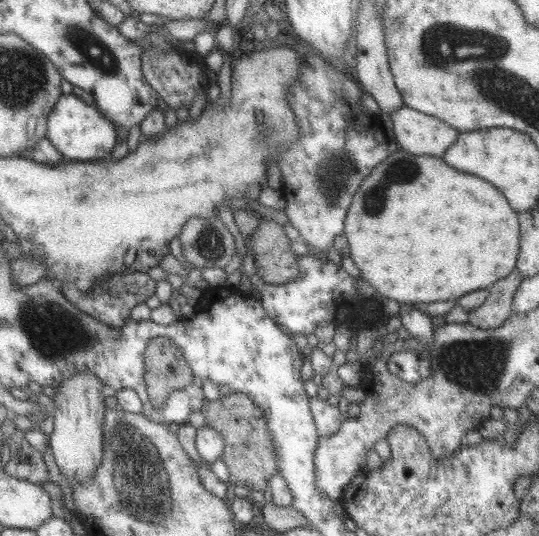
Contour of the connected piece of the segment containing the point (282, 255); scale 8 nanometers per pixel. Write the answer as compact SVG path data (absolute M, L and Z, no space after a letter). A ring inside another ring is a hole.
M263 219L250 235L255 273L268 286L282 286L299 275L297 256L291 252L282 225Z

